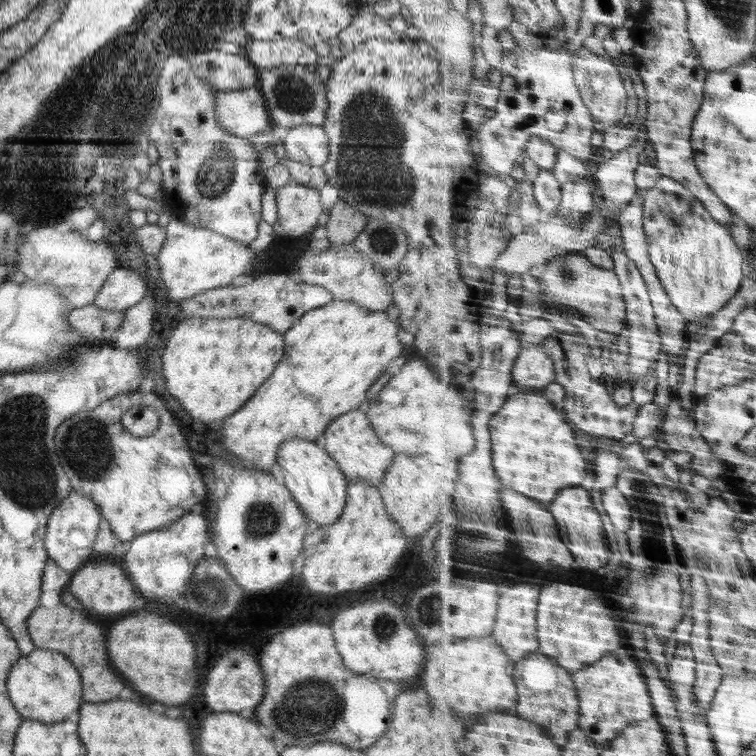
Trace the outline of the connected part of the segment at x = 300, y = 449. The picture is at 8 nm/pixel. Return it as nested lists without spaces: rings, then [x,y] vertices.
[[[290,438],[278,447],[276,461],[284,475],[284,485],[292,493],[307,519],[321,526],[332,524],[342,514],[347,501],[347,485],[338,463],[324,450],[320,442]]]

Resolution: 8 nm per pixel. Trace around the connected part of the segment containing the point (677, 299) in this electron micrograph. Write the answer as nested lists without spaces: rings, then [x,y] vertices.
[[[663,175],[657,186],[645,191],[645,197],[644,228],[650,239],[651,259],[674,305],[684,313],[688,322],[694,319],[702,322],[708,317],[714,317],[714,313],[726,308],[742,288],[747,262],[745,251],[730,233],[730,229],[710,213],[706,203],[678,180]]]

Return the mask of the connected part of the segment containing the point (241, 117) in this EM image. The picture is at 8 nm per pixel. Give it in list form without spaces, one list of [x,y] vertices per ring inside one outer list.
[[[257,86],[231,91],[216,91],[214,115],[228,134],[248,138],[274,130],[267,104]]]

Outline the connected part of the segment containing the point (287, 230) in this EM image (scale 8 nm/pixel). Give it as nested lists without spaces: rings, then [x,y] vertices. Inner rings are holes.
[[[289,182],[286,186],[276,189],[275,195],[278,212],[278,224],[284,234],[299,237],[311,233],[320,224],[322,206],[319,190]]]

